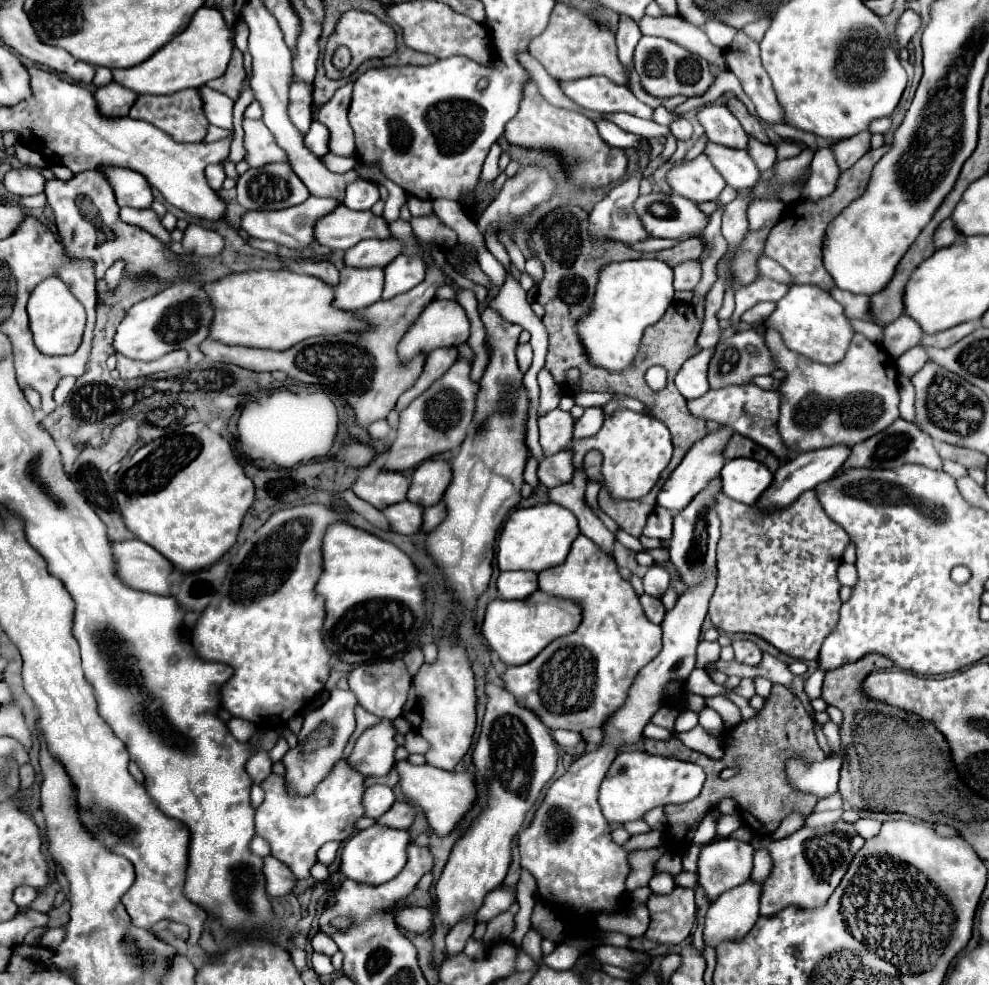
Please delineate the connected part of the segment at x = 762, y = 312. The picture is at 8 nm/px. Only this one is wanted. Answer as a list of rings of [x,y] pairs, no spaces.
[[[761,302],[745,312],[741,316],[741,321],[749,324],[763,322],[772,314],[775,308],[776,303],[774,302]]]

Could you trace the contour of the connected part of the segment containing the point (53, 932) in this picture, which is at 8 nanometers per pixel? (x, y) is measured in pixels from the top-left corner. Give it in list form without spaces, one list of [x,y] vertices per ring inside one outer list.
[[[49,928],[49,930],[45,932],[45,936],[41,938],[41,944],[43,944],[45,948],[53,950],[53,948],[57,948],[59,942],[63,940],[63,934],[65,934],[63,928]]]

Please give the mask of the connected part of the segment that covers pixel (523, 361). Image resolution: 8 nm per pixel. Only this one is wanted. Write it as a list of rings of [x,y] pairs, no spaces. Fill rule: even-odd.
[[[519,344],[517,346],[517,362],[519,362],[519,370],[527,372],[527,368],[531,366],[531,358],[533,358],[533,350],[529,344]]]

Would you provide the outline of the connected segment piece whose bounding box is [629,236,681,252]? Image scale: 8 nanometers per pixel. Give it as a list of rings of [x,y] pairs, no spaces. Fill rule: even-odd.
[[[647,238],[647,240],[641,240],[641,242],[635,242],[635,244],[631,244],[629,248],[633,248],[633,250],[637,250],[637,252],[657,252],[657,250],[661,250],[661,248],[671,248],[671,246],[675,246],[677,242],[681,242],[681,240],[661,240],[661,238]]]

